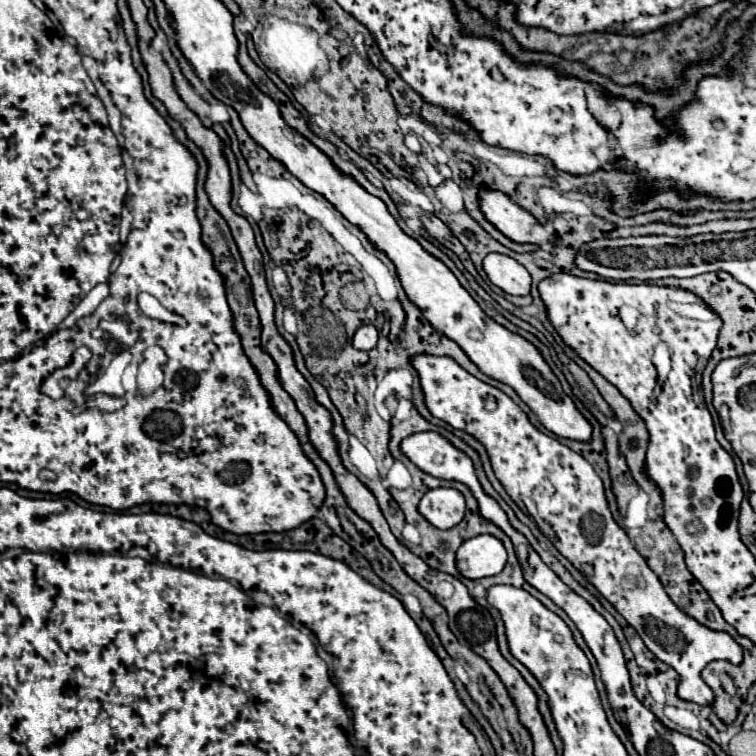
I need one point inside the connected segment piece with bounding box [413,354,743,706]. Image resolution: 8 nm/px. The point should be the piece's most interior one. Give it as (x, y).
(565, 488)

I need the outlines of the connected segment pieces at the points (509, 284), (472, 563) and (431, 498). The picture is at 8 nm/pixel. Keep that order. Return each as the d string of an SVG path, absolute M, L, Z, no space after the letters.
M491 252L483 260L483 268L485 268L489 280L495 286L499 286L501 290L505 290L507 294L511 294L511 296L525 296L525 294L529 294L529 290L531 290L531 276L513 258L509 258L505 254Z
M489 534L469 538L457 550L457 568L465 578L471 580L499 574L505 566L505 560L507 550L503 542Z
M437 488L429 490L421 504L419 512L437 528L447 530L457 526L465 514L465 498L455 488Z

